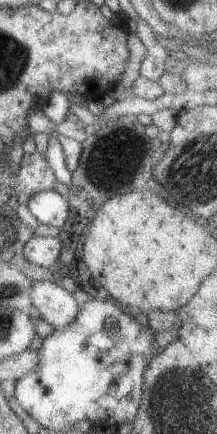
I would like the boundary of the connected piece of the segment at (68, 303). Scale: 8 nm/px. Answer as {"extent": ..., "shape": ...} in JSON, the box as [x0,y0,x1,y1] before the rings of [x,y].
{"extent":[30,279,80,329],"shape":[[[55,279],[32,282],[30,296],[32,306],[39,310],[42,318],[53,329],[69,326],[78,316],[80,304],[75,300],[73,294],[58,286]]]}

